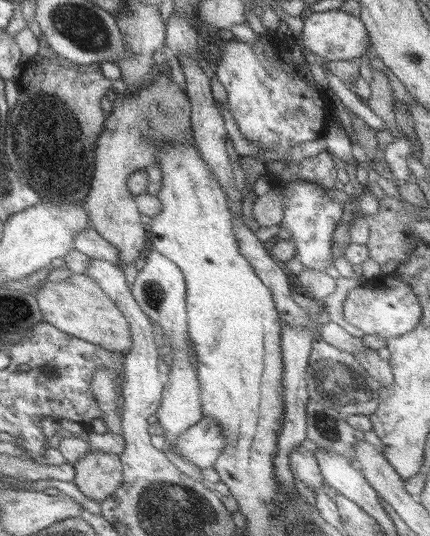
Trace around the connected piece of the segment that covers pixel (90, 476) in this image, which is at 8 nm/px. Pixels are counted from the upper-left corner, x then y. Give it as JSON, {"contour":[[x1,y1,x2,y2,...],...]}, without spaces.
{"contour":[[89,450,83,458,74,462,72,482,85,498,100,503,120,485,121,469,117,454]]}

